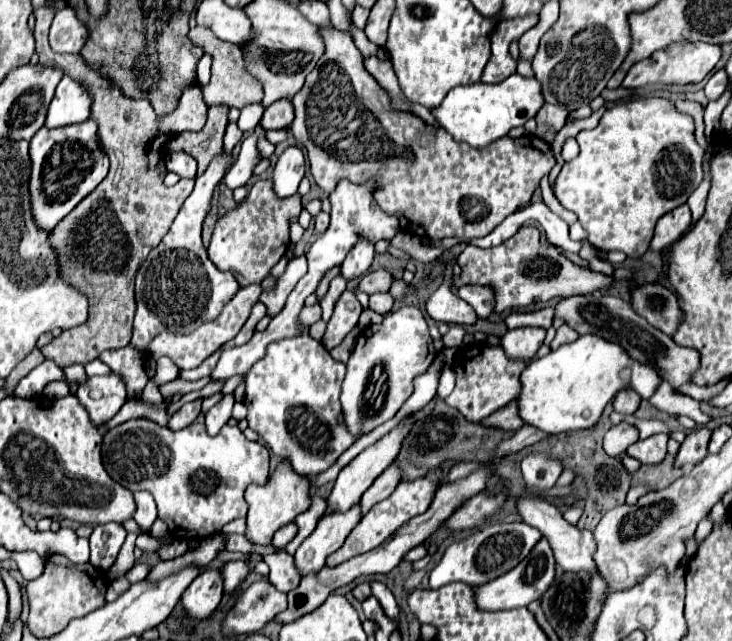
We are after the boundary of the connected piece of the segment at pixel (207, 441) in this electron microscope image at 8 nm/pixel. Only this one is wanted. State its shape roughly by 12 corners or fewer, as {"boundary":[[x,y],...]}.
{"boundary":[[133,419],[103,465],[149,491],[173,539],[247,515],[269,451],[225,425]]}

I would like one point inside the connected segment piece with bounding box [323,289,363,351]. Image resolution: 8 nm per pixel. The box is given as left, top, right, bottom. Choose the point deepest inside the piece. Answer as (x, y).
(347, 311)

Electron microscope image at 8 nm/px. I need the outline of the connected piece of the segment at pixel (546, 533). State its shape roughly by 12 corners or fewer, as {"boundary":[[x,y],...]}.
{"boundary":[[539,497],[517,513],[549,541],[567,569],[593,569],[593,533],[569,525]]}

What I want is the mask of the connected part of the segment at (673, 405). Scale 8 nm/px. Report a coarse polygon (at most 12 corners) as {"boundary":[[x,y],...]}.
{"boundary":[[662,381],[650,404],[670,415],[684,415],[698,426],[712,418],[700,403],[676,394]]}

